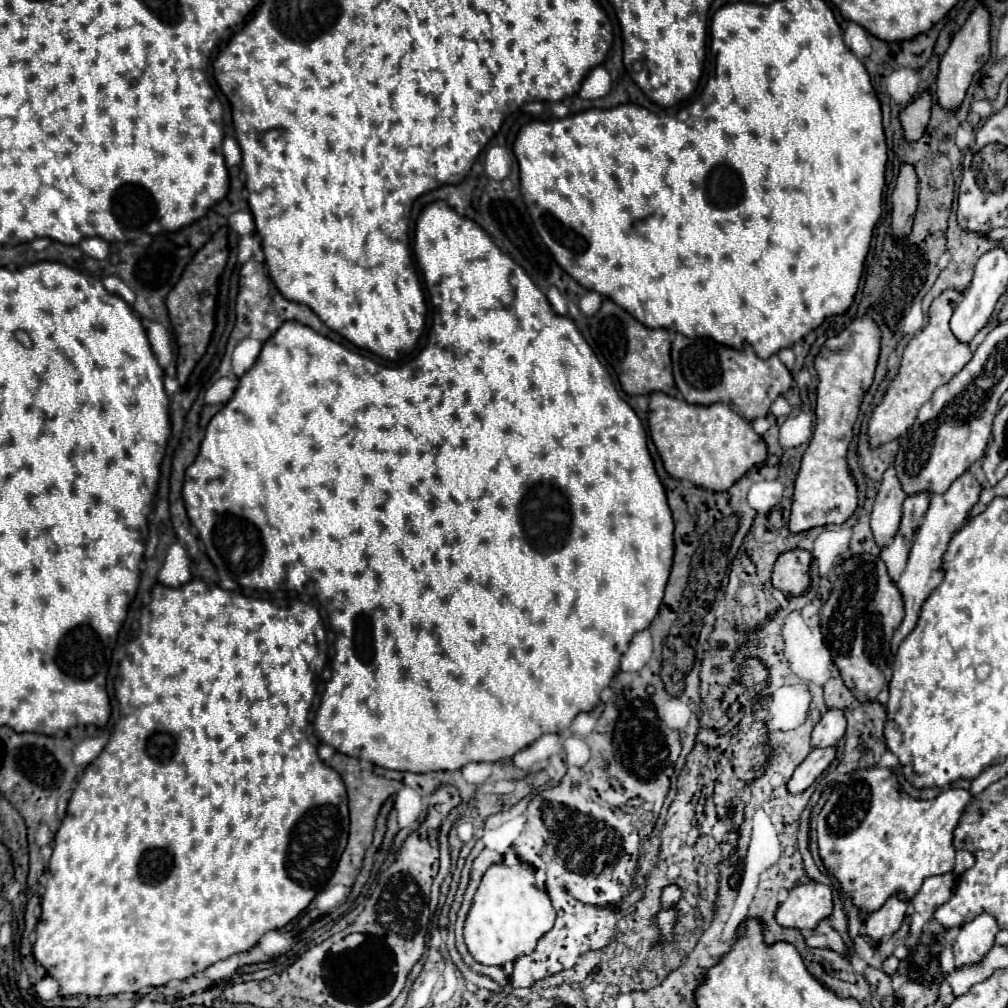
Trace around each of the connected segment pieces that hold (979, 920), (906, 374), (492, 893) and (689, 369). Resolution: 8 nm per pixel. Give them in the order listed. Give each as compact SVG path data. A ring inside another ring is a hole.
M982 913L976 919L962 925L958 931L958 937L956 937L956 945L954 945L956 967L968 965L968 963L978 963L994 945L998 931L1000 931L1000 927L998 927L996 919L988 913Z
M946 289L940 297L932 301L928 325L908 343L898 377L894 379L882 403L874 409L870 417L870 425L868 425L870 445L882 445L904 435L916 421L918 409L932 397L932 393L938 387L946 385L952 379L952 375L956 375L974 355L970 345L958 341L950 329L950 317L960 301L962 301L962 291L958 289Z
M504 863L490 867L474 895L472 909L464 925L464 941L470 955L482 965L504 967L522 955L530 955L536 943L554 925L556 913L546 891L536 887L534 871L524 865L508 867Z
M676 333L672 341L672 369L676 387L688 403L726 403L746 421L768 417L774 399L792 389L792 375L776 355L764 361L750 345L744 345L740 351L736 351L722 347L712 339L688 339L680 333Z

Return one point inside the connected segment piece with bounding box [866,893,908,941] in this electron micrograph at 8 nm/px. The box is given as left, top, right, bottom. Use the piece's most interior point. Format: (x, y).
(887, 920)

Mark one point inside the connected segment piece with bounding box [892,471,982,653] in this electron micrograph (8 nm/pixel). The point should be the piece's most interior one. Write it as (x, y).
(947, 514)

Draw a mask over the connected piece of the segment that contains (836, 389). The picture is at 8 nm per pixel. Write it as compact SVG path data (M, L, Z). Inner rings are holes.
M862 317L846 327L840 335L830 337L816 357L818 403L816 429L802 457L796 489L792 497L790 533L804 533L812 527L844 523L858 507L858 487L848 465L848 447L854 437L854 423L866 391L874 383L878 363L880 329L870 317Z

